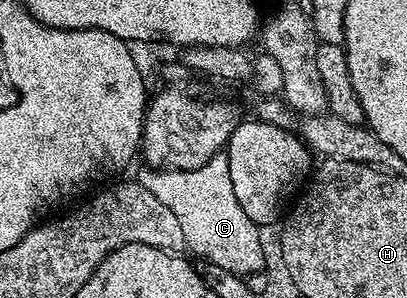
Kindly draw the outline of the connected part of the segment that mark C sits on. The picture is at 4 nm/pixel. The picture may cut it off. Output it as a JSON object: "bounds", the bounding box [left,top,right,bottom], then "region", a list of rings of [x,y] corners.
{"bounds":[139,154,265,277],"region":[[[228,154],[211,157],[207,165],[186,171],[145,169],[139,175],[143,189],[155,193],[183,228],[185,246],[194,251],[198,260],[220,265],[231,273],[242,277],[264,272],[265,247],[261,244],[258,224],[243,213],[243,205],[235,198],[235,188],[231,186],[231,165]]]}

